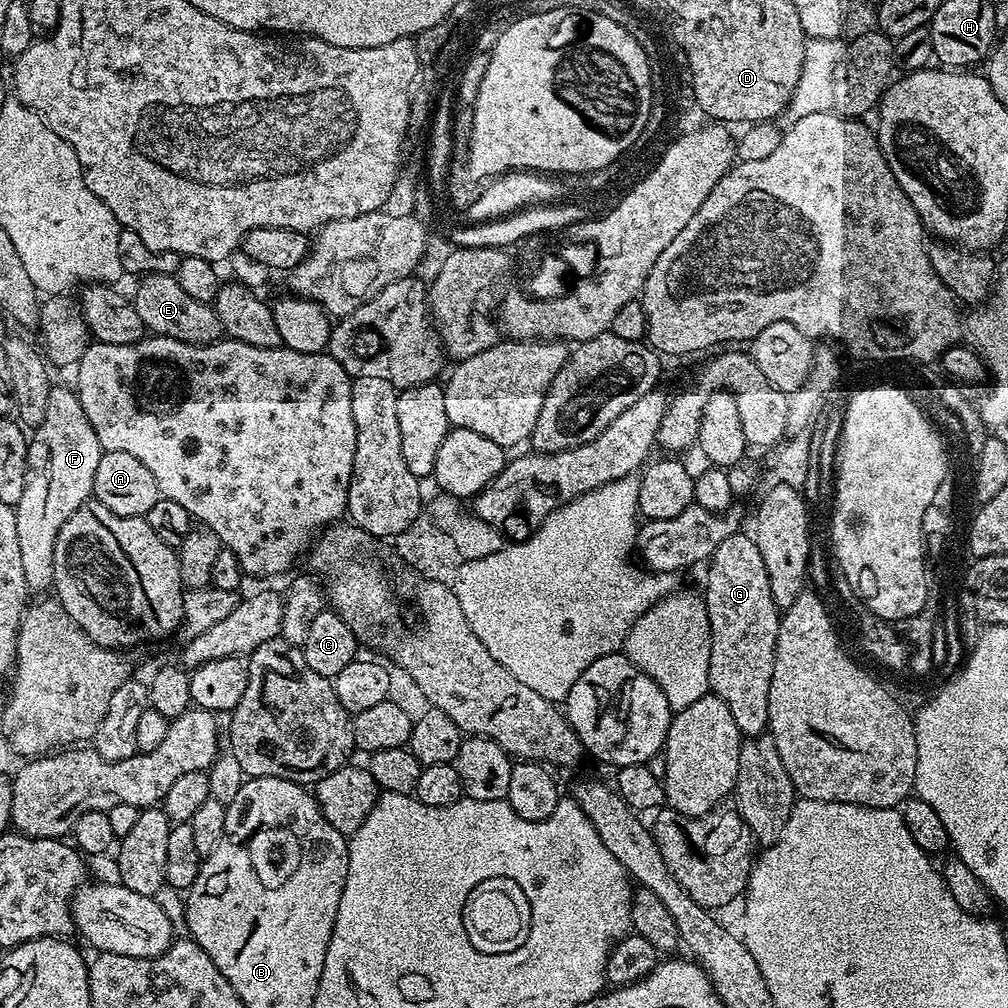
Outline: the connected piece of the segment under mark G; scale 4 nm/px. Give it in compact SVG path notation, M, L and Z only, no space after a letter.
M736 532L718 545L718 550L707 561L708 577L704 580L702 595L710 622L710 670L708 686L711 695L722 698L730 710L734 722L738 722L741 737L755 738L768 727L770 706L770 678L774 678L774 654L778 646L778 630L782 610L774 602L770 590L770 578L766 574L766 562L762 562L762 550L758 550L751 535Z

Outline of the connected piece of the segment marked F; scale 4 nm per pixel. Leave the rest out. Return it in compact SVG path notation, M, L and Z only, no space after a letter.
M49 387L46 418L31 433L28 442L26 487L16 503L18 547L22 554L22 574L26 574L28 591L44 594L52 588L54 578L54 542L66 518L92 496L94 474L98 470L101 446L80 397L71 387Z

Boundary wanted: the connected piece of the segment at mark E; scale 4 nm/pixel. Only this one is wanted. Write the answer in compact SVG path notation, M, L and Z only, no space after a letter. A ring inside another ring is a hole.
M154 274L139 281L134 295L138 318L142 318L145 329L153 336L174 338L187 344L212 344L221 339L222 329L218 314L211 303L191 296L188 288L178 286L175 276Z

